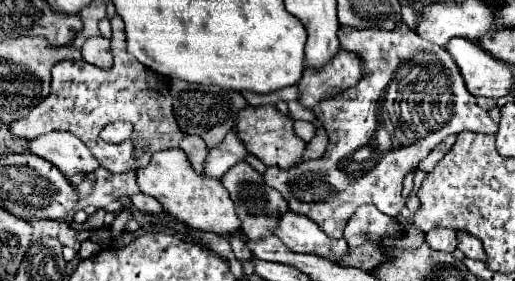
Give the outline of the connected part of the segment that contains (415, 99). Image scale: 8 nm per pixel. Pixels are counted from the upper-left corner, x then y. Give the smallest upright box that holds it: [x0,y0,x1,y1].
[263,23,497,239]

